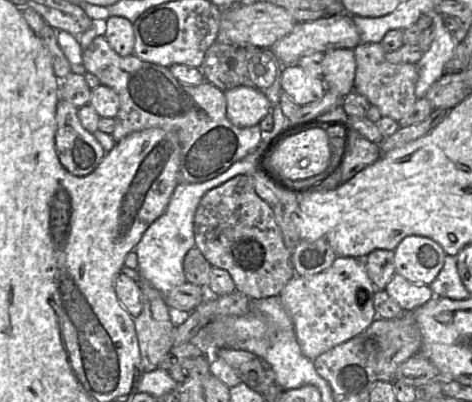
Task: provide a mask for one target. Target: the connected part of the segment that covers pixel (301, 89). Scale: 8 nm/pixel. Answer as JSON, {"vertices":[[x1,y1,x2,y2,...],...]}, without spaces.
{"vertices":[[297,64,283,67,281,87,300,106,319,101,326,92,322,77,312,75]]}

